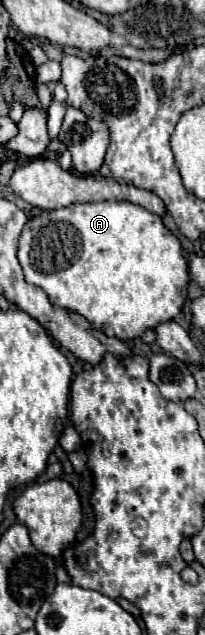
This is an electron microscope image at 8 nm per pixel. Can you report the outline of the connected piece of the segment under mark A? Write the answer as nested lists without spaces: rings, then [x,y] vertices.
[[[91,202],[71,204],[51,212],[43,210],[27,220],[19,236],[17,256],[23,266],[25,280],[43,288],[53,306],[81,314],[95,330],[123,342],[139,338],[145,330],[155,328],[161,322],[173,320],[187,298],[185,288],[189,282],[189,270],[181,252],[181,242],[163,226],[159,216],[131,202]]]

